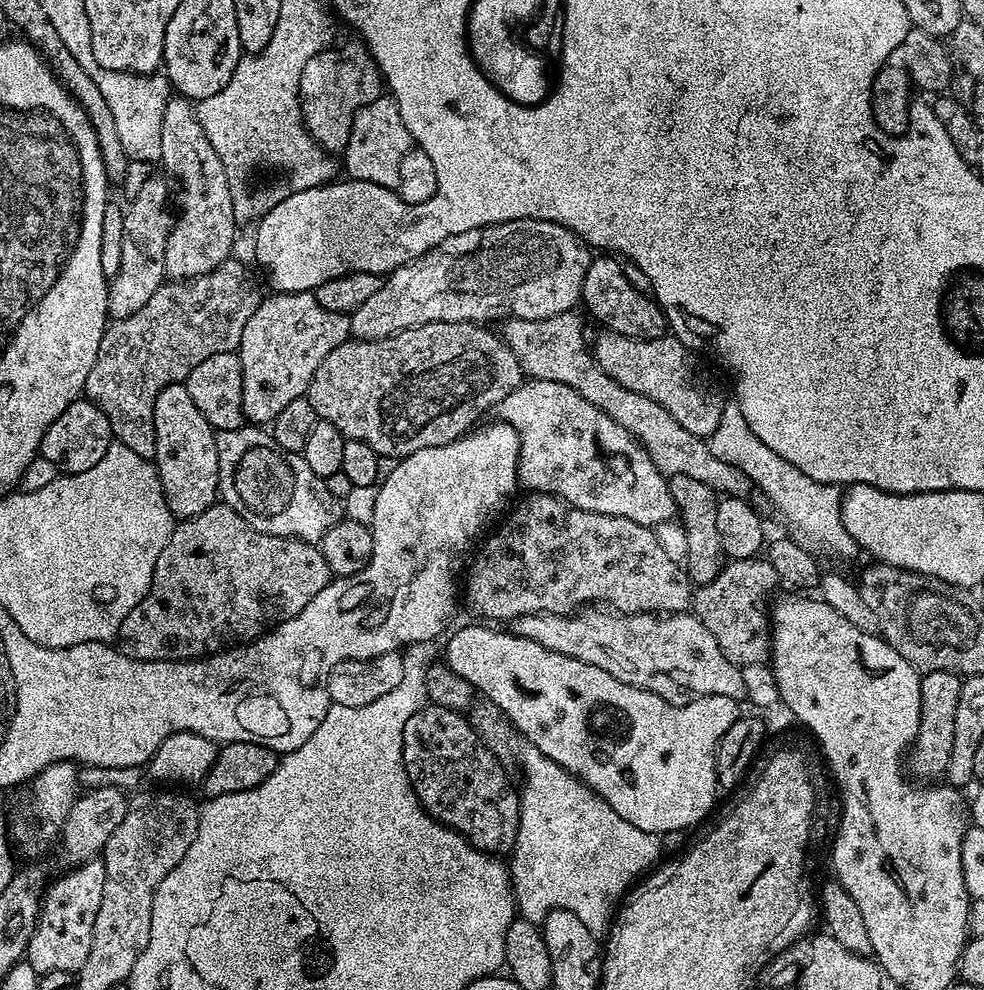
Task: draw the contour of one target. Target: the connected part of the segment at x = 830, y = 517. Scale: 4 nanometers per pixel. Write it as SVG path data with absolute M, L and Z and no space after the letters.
M735 400L727 401L724 405L721 421L717 430L708 438L711 453L719 461L726 462L744 474L755 484L757 491L764 494L773 508L782 515L783 520L790 528L793 539L799 541L806 548L819 552L824 550L844 558L859 555L859 548L850 534L845 532L841 520L841 502L843 491L836 484L816 482L807 477L782 458L775 454L751 430L750 424L742 415L741 406Z

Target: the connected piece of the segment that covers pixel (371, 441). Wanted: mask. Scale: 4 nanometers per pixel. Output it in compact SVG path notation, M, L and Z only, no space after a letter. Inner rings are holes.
M470 320L466 322L430 322L426 326L414 326L410 330L402 330L396 336L387 336L385 340L349 338L346 342L342 342L342 346L330 350L330 354L326 354L326 358L322 358L322 366L318 366L318 370L314 370L314 378L308 387L306 399L310 402L310 406L314 406L319 419L338 426L340 433L349 440L366 442L366 446L370 446L370 450L374 450L382 458L388 458L388 456L403 458L423 448L449 444L472 432L478 424L476 419L483 412L491 413L496 404L502 402L502 398L506 398L506 394L510 394L510 390L514 390L522 382L520 363L514 356L514 350L510 350L510 346L505 340L497 333L495 336L488 328L491 327Z

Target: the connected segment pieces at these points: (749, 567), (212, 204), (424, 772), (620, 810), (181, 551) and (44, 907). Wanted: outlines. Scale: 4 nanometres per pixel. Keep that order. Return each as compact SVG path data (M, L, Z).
M751 556L745 560L728 560L725 563L724 569L718 573L708 584L699 585L692 593L692 603L690 605L690 611L692 615L696 616L701 622L702 626L706 626L706 630L710 630L710 634L714 634L714 639L718 642L718 647L722 649L722 654L726 654L726 658L730 658L730 662L739 664L741 666L745 664L762 664L769 659L772 650L772 634L770 631L770 599L768 595L771 594L775 588L778 587L778 581L774 574L774 566L770 566L770 562L767 558L757 558Z
M173 95L166 102L166 110L162 118L162 146L159 163L164 164L165 173L172 172L171 179L180 183L180 217L175 217L166 242L165 273L172 278L187 278L210 274L222 261L233 255L232 247L236 244L236 227L238 221L232 205L232 187L226 174L226 166L222 166L222 158L210 146L210 138L206 138L206 130L202 130L202 122L196 116L197 105L193 101L179 95Z
M431 702L419 708L410 718L410 722L406 722L406 730L402 734L402 758L414 794L420 799L420 805L435 820L453 828L461 836L467 836L468 841L481 852L511 853L518 838L520 794L517 785L508 781L509 769L500 765L498 758L494 758L494 754L486 750L482 738L478 738L464 712L455 712Z
M480 622L472 623L476 624L468 624L465 628L458 629L449 638L446 662L450 666L450 670L454 670L454 674L466 678L466 682L470 682L473 689L483 699L494 702L494 706L498 706L498 710L502 710L506 714L506 718L510 718L516 731L531 747L536 748L542 754L546 754L554 762L558 762L558 766L562 766L567 772L573 772L581 782L592 788L611 806L614 814L626 818L626 822L630 822L630 826L638 826L638 830L657 834L663 834L670 830L691 830L699 820L707 818L708 811L716 804L716 792L718 793L716 747L722 734L726 734L726 730L730 730L730 726L734 726L734 722L738 718L737 701L726 698L722 694L714 694L692 700L689 704L671 704L658 698L658 694L650 694L650 690L642 690L638 686L623 684L618 678L606 674L606 670L598 670L598 666L590 666L586 662L578 662L578 658L570 658L566 654L546 650L546 646L538 646L538 642L530 642L530 638L515 635L508 630L495 632L492 629L495 627L485 626Z
M223 502L211 504L202 514L181 519L173 527L170 534L170 542L166 542L166 550L158 554L158 562L154 566L154 578L147 594L130 610L130 614L124 616L120 629L116 632L115 643L120 651L128 655L132 660L190 660L203 658L227 649L245 644L251 644L269 631L273 626L286 622L298 615L305 606L333 579L330 566L326 566L326 558L322 558L319 547L316 544L308 544L305 540L298 540L295 536L275 536L254 530L240 517L232 507Z
M88 860L67 869L65 876L47 885L40 901L40 916L36 929L28 943L26 962L34 966L38 974L50 970L66 970L79 973L90 954L90 942L94 938L94 918L98 918L98 906L102 906L102 886L106 886L104 861Z

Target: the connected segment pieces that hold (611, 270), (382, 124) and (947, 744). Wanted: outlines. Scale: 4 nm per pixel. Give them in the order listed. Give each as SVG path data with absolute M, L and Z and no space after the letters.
M612 254L597 255L586 270L586 282L582 282L582 304L609 332L617 332L635 340L653 340L669 331L668 319L660 305L647 291L632 285L625 265Z
M382 94L356 112L356 121L352 124L348 145L342 153L342 168L352 175L353 181L374 182L383 188L395 190L398 186L402 158L406 158L413 146L412 135L410 130L406 130L406 122L402 122L402 114L395 100L391 95Z
M926 672L920 678L920 721L918 734L906 756L906 764L920 782L936 782L947 773L950 750L954 746L954 713L962 680L954 672Z

